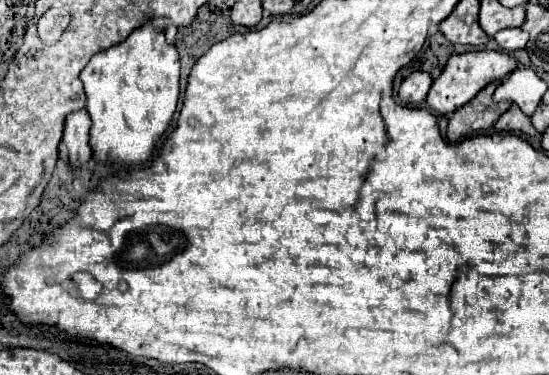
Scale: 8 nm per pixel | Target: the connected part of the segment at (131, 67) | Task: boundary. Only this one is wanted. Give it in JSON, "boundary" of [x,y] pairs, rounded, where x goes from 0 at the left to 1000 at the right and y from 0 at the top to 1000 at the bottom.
{"boundary":[[[277,69],[248,75],[222,117],[175,144],[157,171],[146,208],[157,240],[160,299],[146,293],[120,309],[113,379],[124,395],[128,443],[153,443],[168,411],[182,437],[200,432],[230,448],[273,432],[284,400],[284,379],[295,373],[313,325],[328,256],[328,149],[321,128],[299,107],[299,85]]]}

